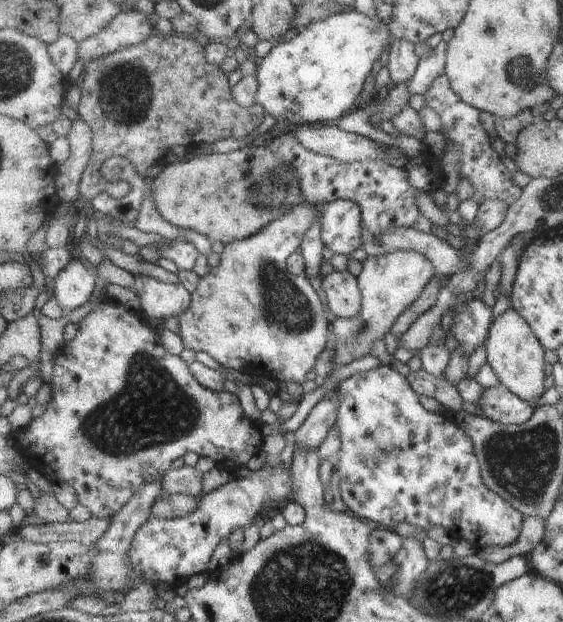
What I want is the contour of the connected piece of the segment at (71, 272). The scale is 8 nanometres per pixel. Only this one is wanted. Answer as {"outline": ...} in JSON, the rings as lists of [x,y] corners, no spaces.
{"outline":[[[72,259],[54,280],[53,297],[66,315],[90,301],[96,289],[95,275],[81,260]]]}

